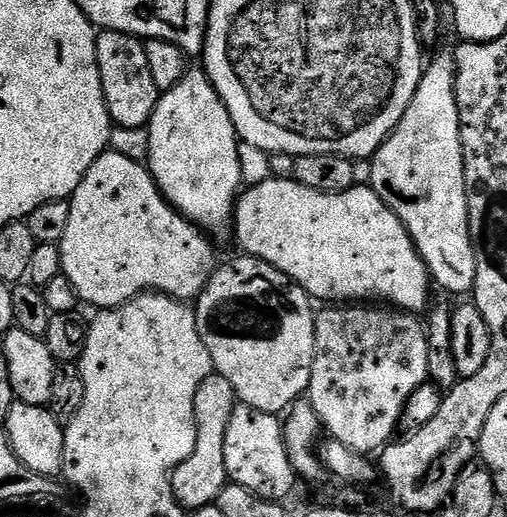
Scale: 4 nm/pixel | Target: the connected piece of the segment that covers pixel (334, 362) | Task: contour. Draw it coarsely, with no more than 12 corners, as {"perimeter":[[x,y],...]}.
{"perimeter":[[326,305],[308,402],[381,452],[428,379],[413,314]]}

